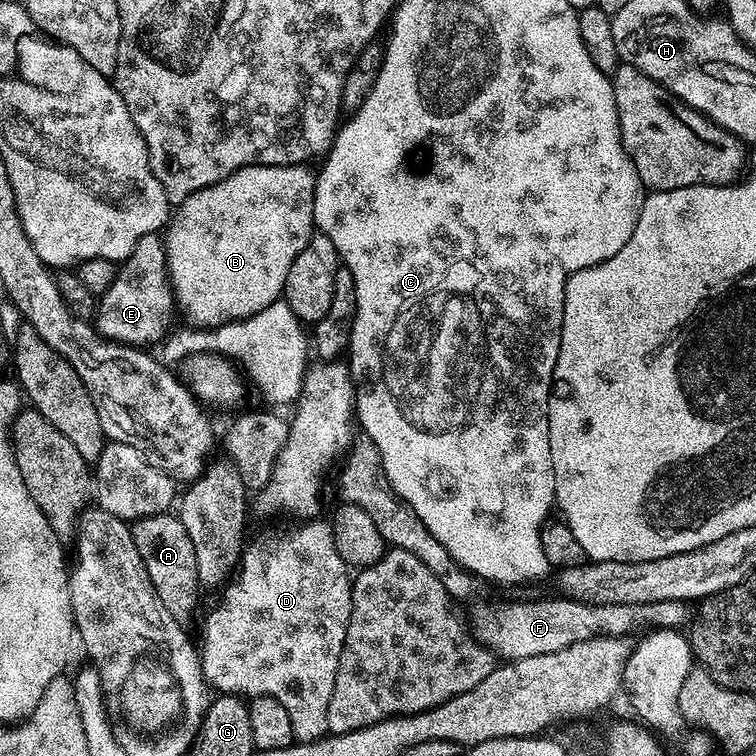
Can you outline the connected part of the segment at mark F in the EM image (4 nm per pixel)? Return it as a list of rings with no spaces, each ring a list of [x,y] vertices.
[[[559,599],[528,600],[525,604],[512,604],[494,616],[480,616],[474,627],[475,635],[501,661],[511,662],[538,654],[554,654],[554,650],[566,650],[566,646],[574,646],[574,642],[586,642],[599,636],[628,638],[631,632],[640,632],[643,628],[680,630],[685,627],[684,623],[689,623],[689,605],[683,600],[649,604],[583,604],[580,600]]]

